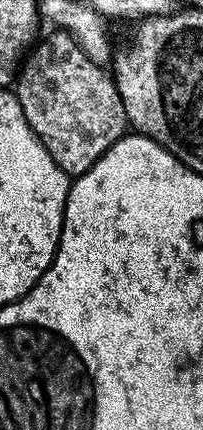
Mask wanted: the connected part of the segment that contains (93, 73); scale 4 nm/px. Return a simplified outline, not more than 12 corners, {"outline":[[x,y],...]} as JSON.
{"outline":[[71,33],[31,48],[16,96],[56,167],[127,136],[113,76]]}

